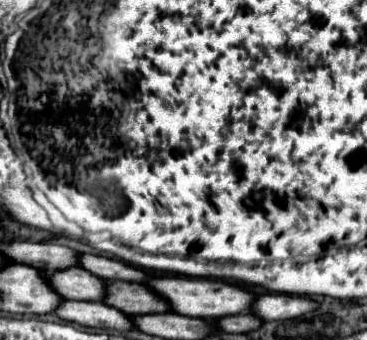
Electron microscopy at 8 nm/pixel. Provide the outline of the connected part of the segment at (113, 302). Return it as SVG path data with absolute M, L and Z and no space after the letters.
M107 281L107 297L103 299L103 303L119 309L125 315L169 311L167 301L151 293L147 285L129 281Z

